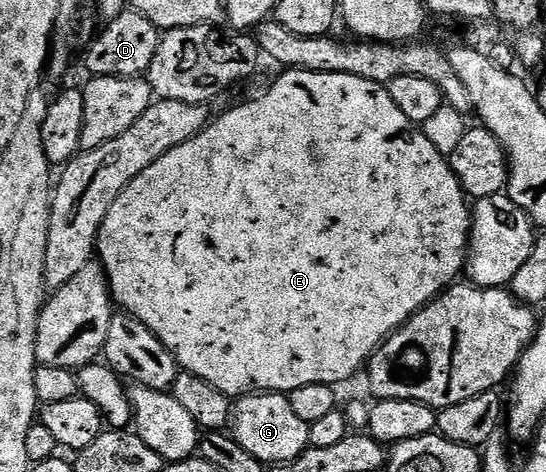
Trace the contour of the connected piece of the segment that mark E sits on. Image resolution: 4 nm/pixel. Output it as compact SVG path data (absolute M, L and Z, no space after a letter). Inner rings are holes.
M286 69L283 70L281 74L282 76L280 76L259 99L254 99L251 103L242 103L239 107L234 107L231 111L224 112L219 119L217 116L199 135L192 137L188 141L184 141L184 145L172 149L168 156L170 179L166 175L154 175L155 172L153 170L145 171L140 177L136 177L126 186L124 193L120 193L120 197L116 197L112 209L108 209L108 217L104 217L104 225L98 234L96 255L107 272L158 271L170 259L170 279L111 278L110 294L113 302L117 304L125 314L134 315L140 321L144 321L144 325L148 325L148 329L152 329L152 333L156 333L156 337L160 337L160 341L164 346L174 354L175 361L178 362L179 368L181 368L185 374L200 377L204 380L207 387L213 387L214 390L219 391L221 395L227 397L253 395L255 392L288 393L292 389L300 389L300 385L324 385L325 383L339 385L338 383L344 382L345 379L352 378L361 367L363 370L363 368L369 364L370 356L377 351L378 346L381 345L393 331L404 326L420 308L428 306L433 299L442 294L447 287L451 286L451 284L461 276L458 275L461 271L463 274L464 268L468 263L470 230L472 228L472 207L468 202L466 192L462 189L462 182L458 180L456 173L451 169L449 158L437 151L435 145L432 145L432 141L428 139L422 129L419 129L408 117L404 117L400 105L396 105L396 101L392 101L389 90L381 83L368 81L364 77L356 77L348 73L324 73L323 71Z

